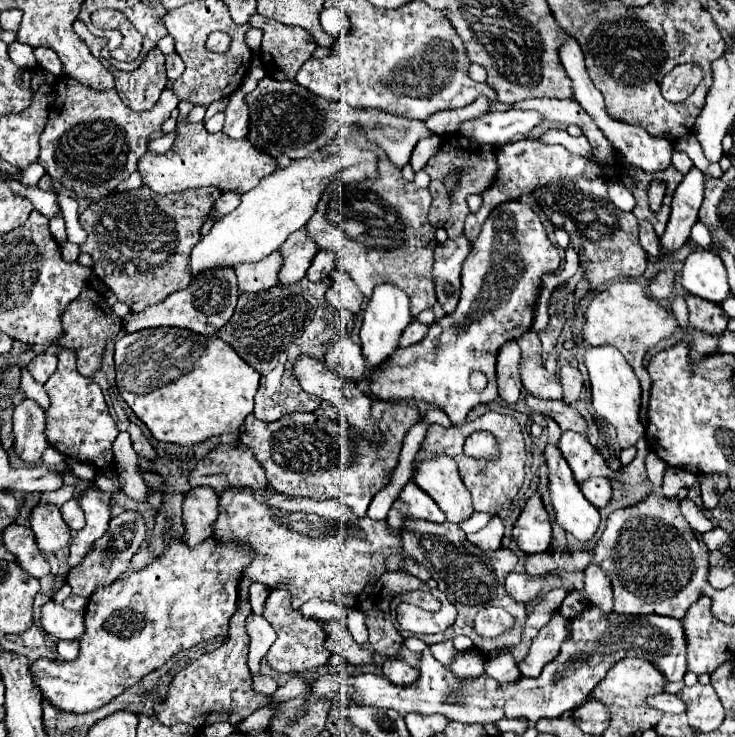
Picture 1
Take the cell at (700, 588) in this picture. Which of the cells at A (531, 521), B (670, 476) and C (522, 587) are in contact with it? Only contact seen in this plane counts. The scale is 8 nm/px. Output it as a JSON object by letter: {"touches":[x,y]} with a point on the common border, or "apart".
{"A":{"touches":[538,552]},"B":{"touches":[661,487]},"C":{"touches":[533,576]}}

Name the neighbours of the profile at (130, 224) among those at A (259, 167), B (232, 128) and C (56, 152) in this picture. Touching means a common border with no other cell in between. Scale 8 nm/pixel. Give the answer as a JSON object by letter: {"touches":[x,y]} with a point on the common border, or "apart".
{"A":{"touches":[181,191]},"B":"apart","C":{"touches":[100,198]}}

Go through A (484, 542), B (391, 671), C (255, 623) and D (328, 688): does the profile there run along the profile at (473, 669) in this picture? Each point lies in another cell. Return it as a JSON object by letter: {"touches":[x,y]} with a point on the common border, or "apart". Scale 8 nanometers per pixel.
{"A":"apart","B":"apart","C":"apart","D":{"touches":[462,678]}}

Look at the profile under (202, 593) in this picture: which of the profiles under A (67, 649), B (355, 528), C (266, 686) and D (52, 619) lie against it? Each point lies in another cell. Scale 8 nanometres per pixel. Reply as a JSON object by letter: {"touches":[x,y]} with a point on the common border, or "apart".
{"A":{"touches":[76,656]},"B":{"touches":[241,542]},"C":"apart","D":{"touches":[84,627]}}

